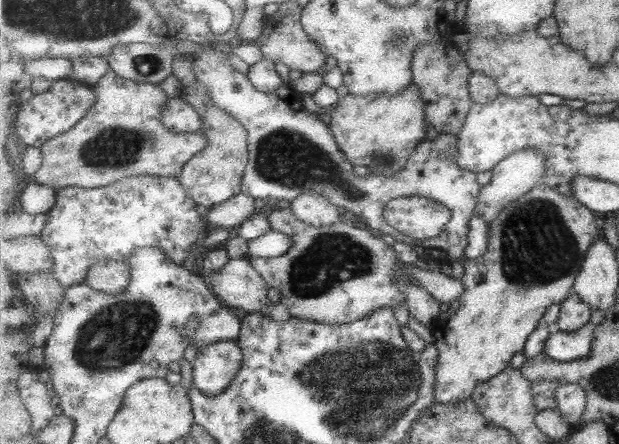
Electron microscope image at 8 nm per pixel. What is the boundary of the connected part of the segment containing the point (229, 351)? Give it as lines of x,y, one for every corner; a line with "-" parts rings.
232,340
220,341
198,349
193,361
194,385
208,396
222,394
244,365
243,350

